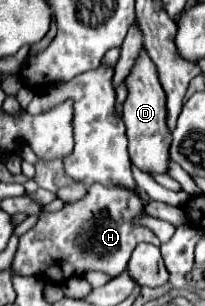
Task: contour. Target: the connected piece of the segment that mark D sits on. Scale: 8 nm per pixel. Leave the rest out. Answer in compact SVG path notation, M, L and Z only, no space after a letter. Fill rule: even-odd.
M146 48L140 50L126 78L126 88L128 96L124 102L124 124L126 124L130 160L144 172L166 172L168 148L172 142L172 134L166 126L166 96L158 80L158 70L154 68L150 56L146 56Z

